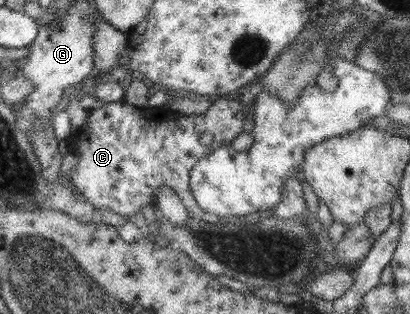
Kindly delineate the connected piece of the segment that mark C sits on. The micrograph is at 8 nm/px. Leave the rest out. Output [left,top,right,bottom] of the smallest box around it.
[63,96,243,224]

